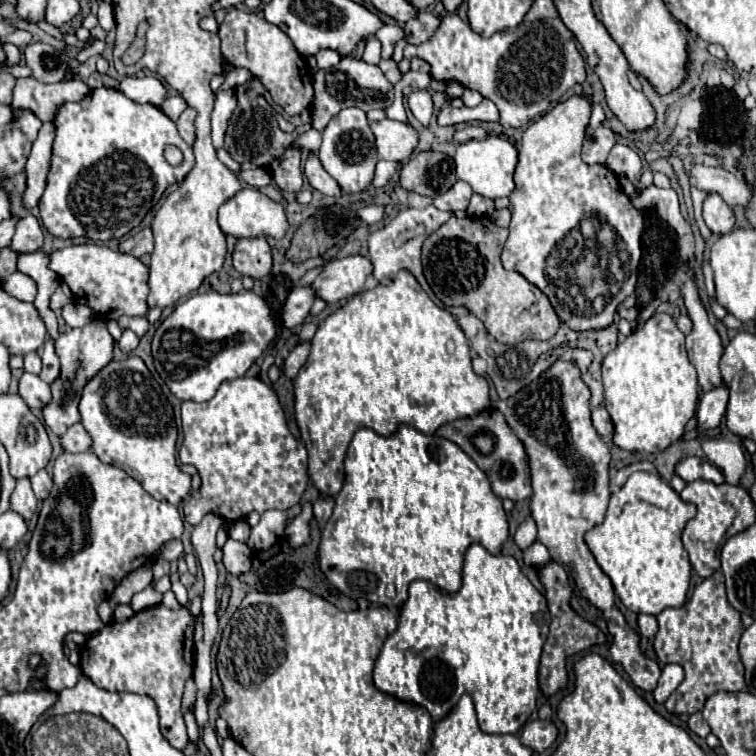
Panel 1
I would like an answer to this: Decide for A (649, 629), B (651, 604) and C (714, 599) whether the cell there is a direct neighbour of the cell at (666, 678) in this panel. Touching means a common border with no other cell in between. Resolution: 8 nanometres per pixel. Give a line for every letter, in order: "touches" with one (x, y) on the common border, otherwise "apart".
A: apart
B: apart
C: touches (682, 679)

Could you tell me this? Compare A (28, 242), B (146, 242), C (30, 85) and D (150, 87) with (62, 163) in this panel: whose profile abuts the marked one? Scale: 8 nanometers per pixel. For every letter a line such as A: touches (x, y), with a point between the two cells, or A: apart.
A: touches (41, 225)
B: touches (125, 236)
C: touches (67, 102)
D: touches (135, 100)

